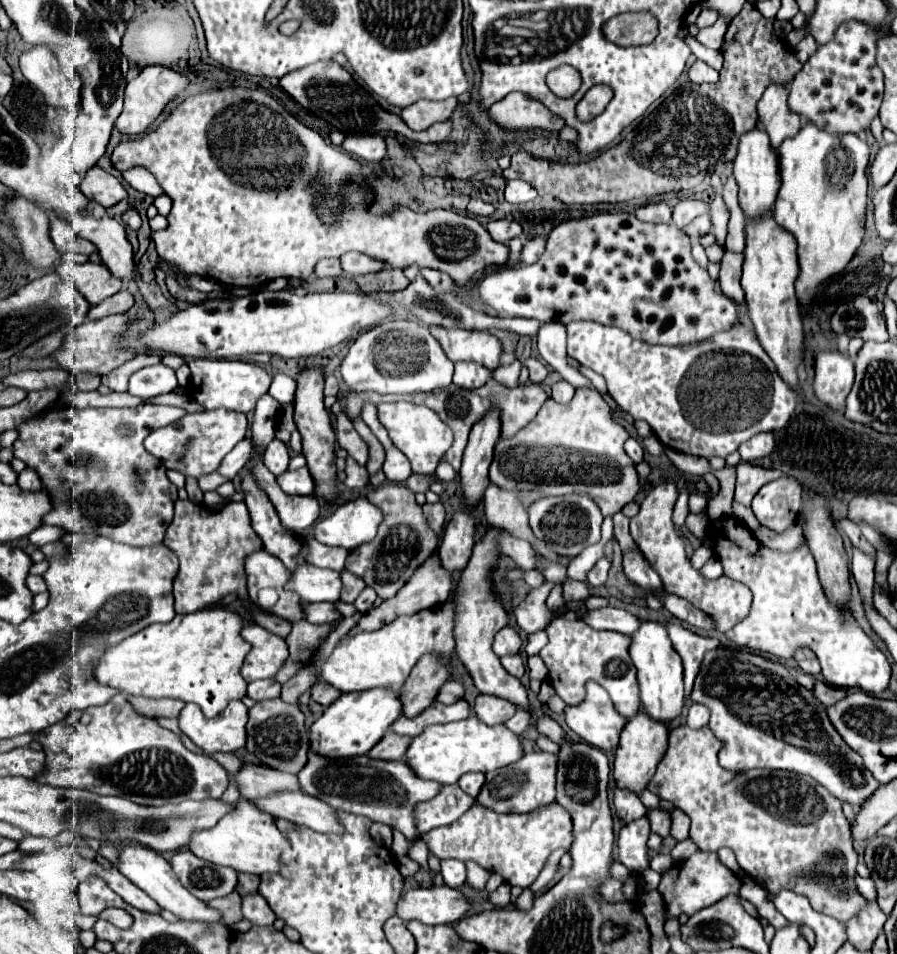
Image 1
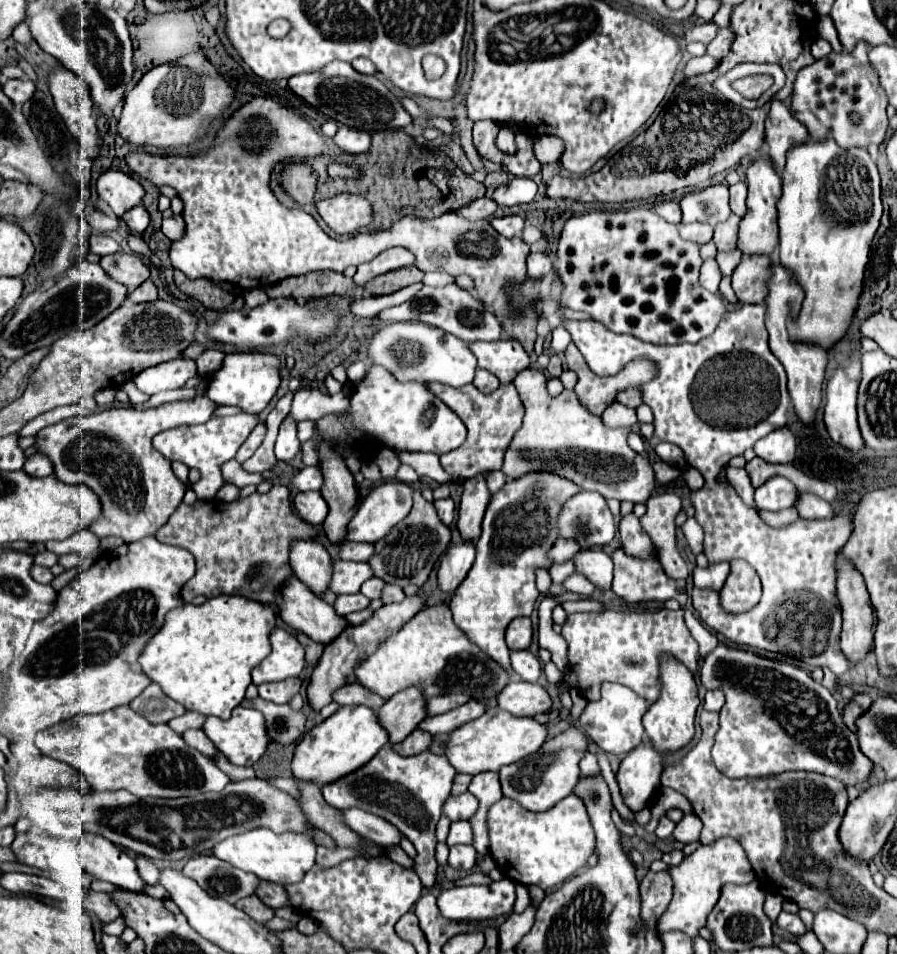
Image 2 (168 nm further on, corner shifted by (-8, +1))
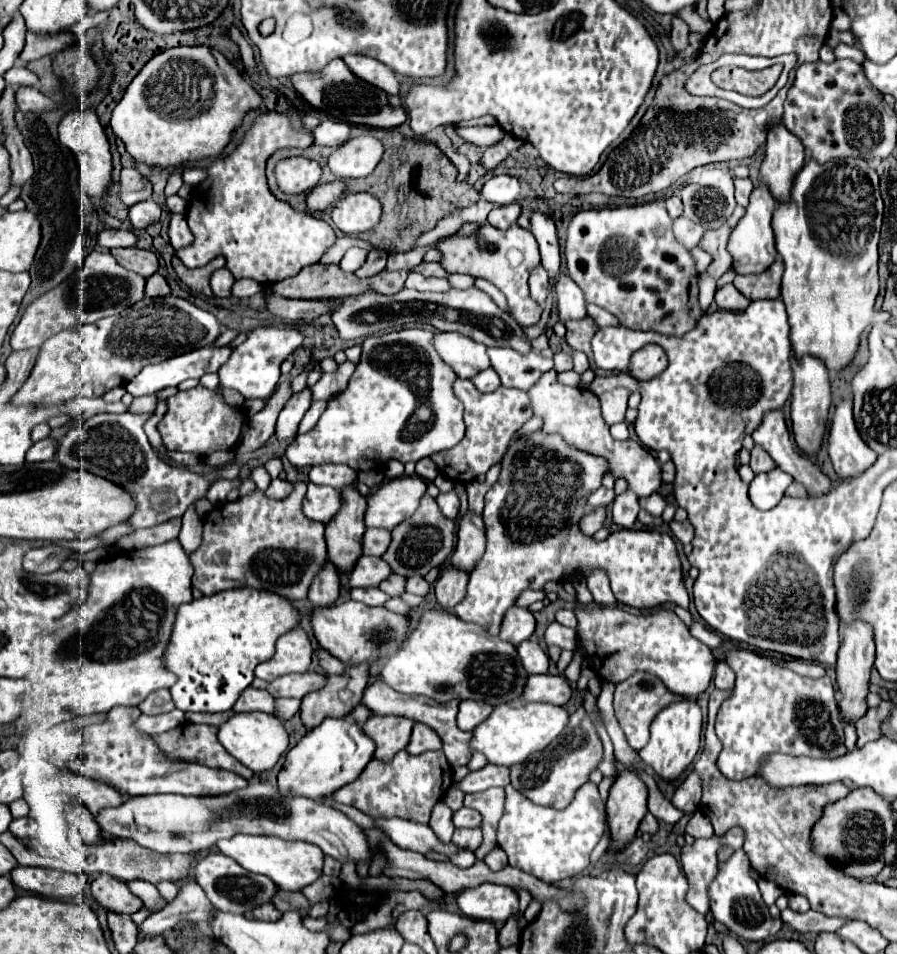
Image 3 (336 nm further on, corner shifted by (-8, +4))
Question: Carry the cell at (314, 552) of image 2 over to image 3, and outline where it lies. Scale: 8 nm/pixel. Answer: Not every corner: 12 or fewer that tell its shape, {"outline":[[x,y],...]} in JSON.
{"outline":[[326,563],[310,585],[314,607],[332,607],[340,591],[338,571]]}

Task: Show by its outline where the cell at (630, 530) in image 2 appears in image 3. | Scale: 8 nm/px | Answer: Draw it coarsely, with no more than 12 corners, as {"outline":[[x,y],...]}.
{"outline":[[632,489],[616,495],[612,519],[632,529],[638,515],[638,495]]}

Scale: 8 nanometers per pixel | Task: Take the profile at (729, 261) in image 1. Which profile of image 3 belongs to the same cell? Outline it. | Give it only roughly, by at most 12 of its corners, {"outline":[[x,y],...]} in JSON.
{"outline":[[782,259],[760,275],[736,275],[748,299],[778,299]]}

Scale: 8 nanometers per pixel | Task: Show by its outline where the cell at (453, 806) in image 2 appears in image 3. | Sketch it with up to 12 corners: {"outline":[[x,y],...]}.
{"outline":[[504,789],[466,795],[464,805],[486,821],[486,853],[496,845]]}

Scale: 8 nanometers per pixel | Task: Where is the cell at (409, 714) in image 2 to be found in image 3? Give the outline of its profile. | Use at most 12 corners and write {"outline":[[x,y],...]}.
{"outline":[[372,715],[364,723],[374,759],[392,761],[410,741],[414,721]]}

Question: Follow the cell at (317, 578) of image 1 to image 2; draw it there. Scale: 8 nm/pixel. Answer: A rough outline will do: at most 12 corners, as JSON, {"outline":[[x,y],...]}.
{"outline":[[332,562],[328,590],[356,594],[374,572],[366,562]]}

